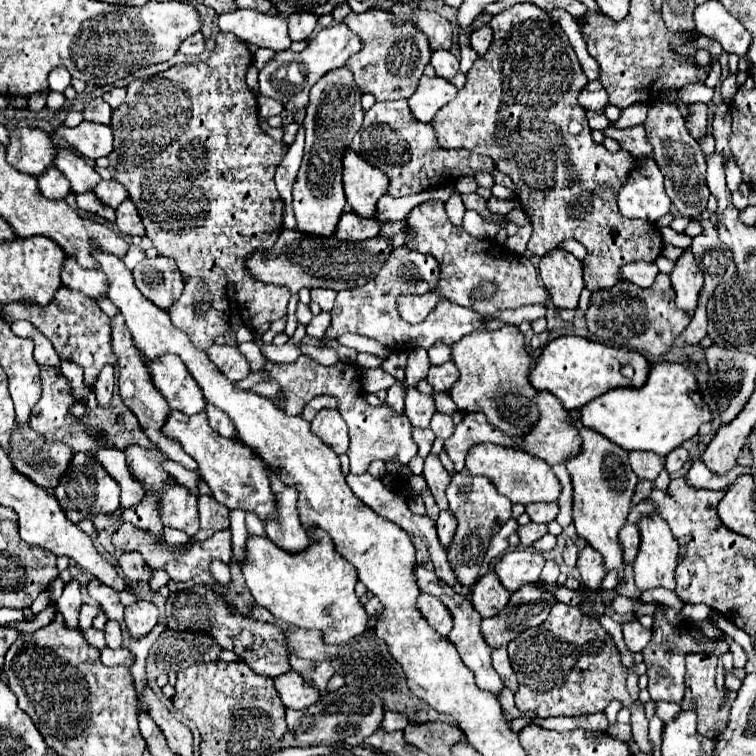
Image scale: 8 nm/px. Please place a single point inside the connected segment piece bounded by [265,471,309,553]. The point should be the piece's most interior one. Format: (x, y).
(285, 529)

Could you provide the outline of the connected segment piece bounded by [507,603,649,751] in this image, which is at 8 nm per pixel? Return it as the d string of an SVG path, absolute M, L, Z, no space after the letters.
M557 603L551 607L549 619L539 627L523 631L509 645L509 661L517 675L519 689L515 693L515 705L519 711L537 711L539 717L579 717L591 713L603 713L611 701L621 701L631 709L633 739L641 751L649 751L647 723L643 703L633 701L627 693L625 679L627 669L621 663L619 651L611 635L589 619L577 607Z

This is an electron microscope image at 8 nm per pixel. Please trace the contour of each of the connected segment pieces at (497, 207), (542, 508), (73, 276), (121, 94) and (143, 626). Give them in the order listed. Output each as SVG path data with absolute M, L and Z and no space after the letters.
M491 197L489 201L487 201L487 205L489 205L489 209L493 211L493 213L498 213L501 215L506 215L513 209L519 209L521 207L519 201L515 199L515 201L505 201L495 199L495 197Z
M529 503L525 505L525 513L535 523L551 523L557 517L559 507L557 503Z
M69 255L65 257L65 263L63 263L61 281L65 287L83 291L91 299L97 299L107 293L107 277L103 275L103 271L83 269L75 259L69 259Z
M114 87L109 93L105 93L103 95L103 99L113 107L113 109L117 109L121 103L123 103L123 99L126 97L126 88L124 87Z
M137 601L129 607L125 607L125 623L131 631L133 637L143 637L147 635L159 619L159 611L151 601Z

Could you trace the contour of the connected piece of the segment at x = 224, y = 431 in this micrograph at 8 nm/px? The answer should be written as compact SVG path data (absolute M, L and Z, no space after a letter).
M207 403L207 419L209 419L209 425L223 437L227 439L233 439L235 437L235 427L233 427L233 421L229 419L229 415L225 415L223 411L217 411L217 407L213 407L211 403Z

